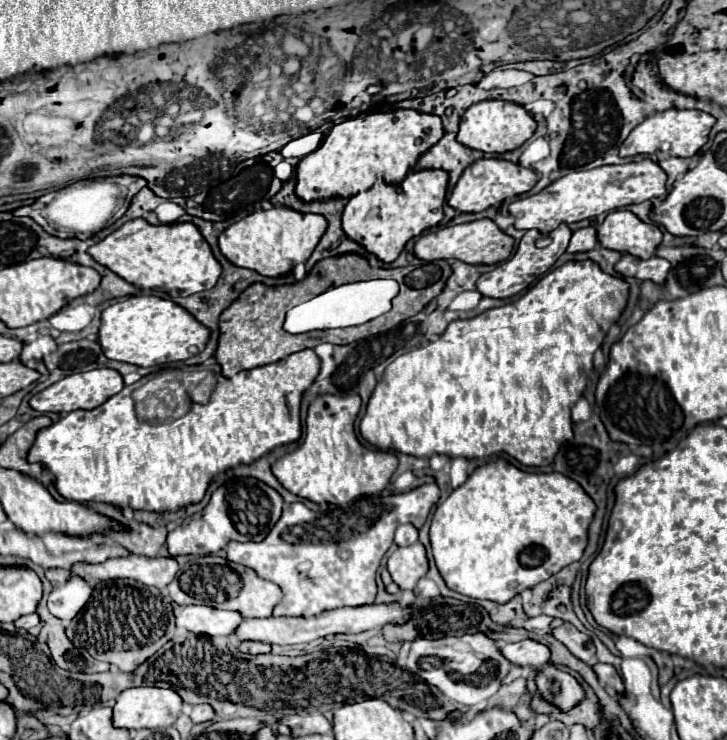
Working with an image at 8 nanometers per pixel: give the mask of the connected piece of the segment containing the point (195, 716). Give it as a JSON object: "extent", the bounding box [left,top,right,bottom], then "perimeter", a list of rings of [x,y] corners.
{"extent":[190,705,216,723],"perimeter":[[[196,705],[192,707],[192,713],[190,713],[190,719],[194,723],[204,723],[204,721],[212,721],[216,717],[214,709],[210,705]]]}

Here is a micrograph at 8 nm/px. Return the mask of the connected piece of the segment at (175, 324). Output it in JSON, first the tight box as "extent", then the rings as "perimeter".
{"extent":[98,295,210,367],"perimeter":[[[154,295],[128,297],[102,311],[98,341],[108,359],[124,361],[138,367],[156,367],[164,363],[184,361],[204,351],[210,331],[202,327],[186,309]]]}

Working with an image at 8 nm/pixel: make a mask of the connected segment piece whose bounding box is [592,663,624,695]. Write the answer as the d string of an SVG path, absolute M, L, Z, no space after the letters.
M596 663L592 669L594 669L596 677L600 679L600 683L606 687L606 691L608 691L610 695L614 695L614 693L624 693L622 679L620 679L620 675L616 673L616 669L614 669L612 665L606 665L606 663Z

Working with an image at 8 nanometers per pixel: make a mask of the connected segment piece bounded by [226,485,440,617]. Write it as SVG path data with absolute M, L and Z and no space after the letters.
M422 485L408 493L364 497L330 513L314 513L296 501L284 507L280 521L262 543L228 543L228 561L254 569L258 577L282 589L284 597L274 607L274 617L314 617L336 607L372 605L376 597L376 569L392 545L396 527L414 523L420 529L438 497L438 485Z

